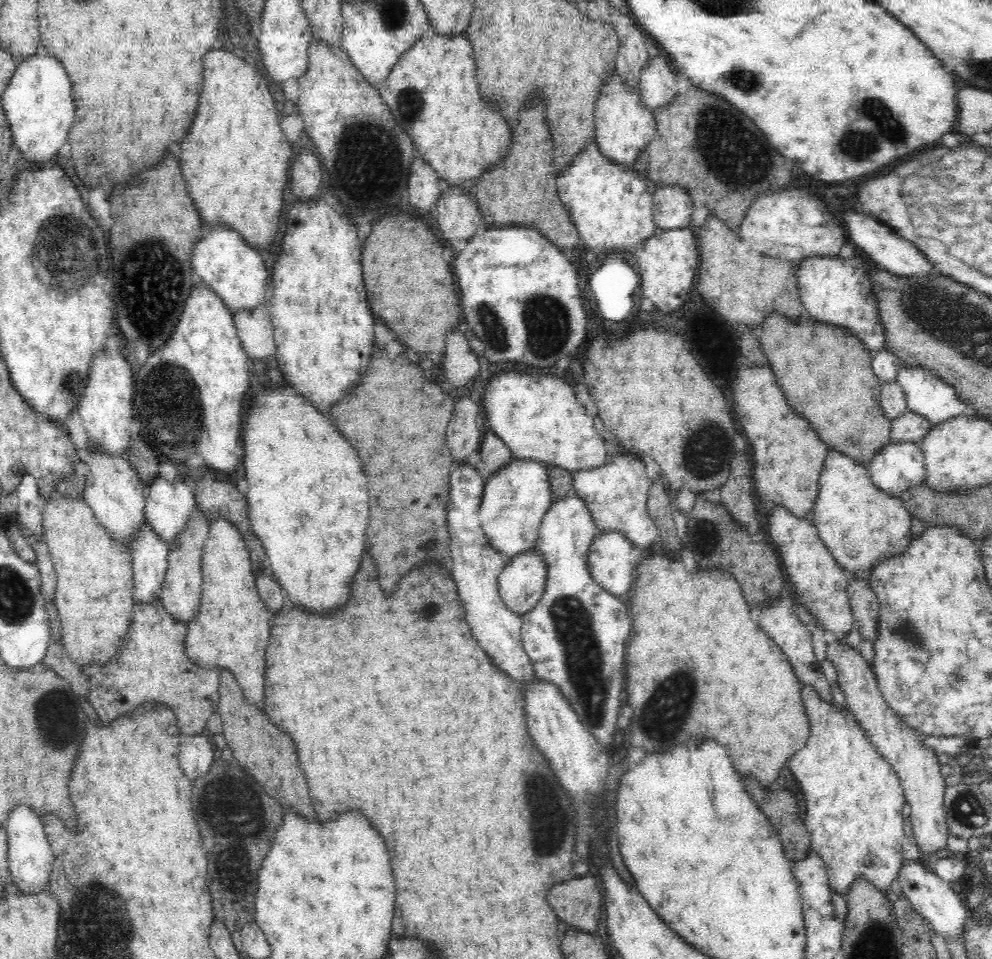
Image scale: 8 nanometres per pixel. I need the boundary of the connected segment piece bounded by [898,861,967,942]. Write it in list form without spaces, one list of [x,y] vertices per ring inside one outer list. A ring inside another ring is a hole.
[[[906,861],[903,865],[898,879],[904,890],[903,895],[912,903],[913,909],[928,921],[930,930],[935,935],[942,936],[945,942],[959,938],[967,916],[966,908],[958,894],[950,890],[950,885],[945,884],[934,872],[930,872],[930,869],[926,870],[922,864]]]

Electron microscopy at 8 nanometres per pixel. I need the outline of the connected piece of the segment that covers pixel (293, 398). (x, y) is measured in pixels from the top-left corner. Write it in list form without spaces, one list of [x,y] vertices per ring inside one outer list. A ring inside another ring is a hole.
[[[292,388],[272,390],[252,398],[242,430],[244,472],[248,482],[247,505],[251,529],[268,557],[268,572],[286,590],[290,602],[328,610],[348,598],[348,582],[360,566],[368,526],[368,482],[356,450],[308,400]]]

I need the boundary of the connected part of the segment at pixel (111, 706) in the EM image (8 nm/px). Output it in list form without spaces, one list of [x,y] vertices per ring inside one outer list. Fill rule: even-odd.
[[[160,601],[154,604],[133,606],[133,618],[123,638],[123,647],[106,665],[84,665],[88,677],[90,702],[106,724],[116,714],[128,714],[132,708],[146,703],[160,703],[172,709],[181,736],[193,737],[206,734],[205,726],[219,707],[221,669],[202,669],[194,665],[185,651],[187,626],[175,620]]]

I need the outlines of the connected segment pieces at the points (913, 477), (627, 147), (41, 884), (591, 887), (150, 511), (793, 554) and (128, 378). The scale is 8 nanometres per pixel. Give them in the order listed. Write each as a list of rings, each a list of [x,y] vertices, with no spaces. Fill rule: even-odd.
[[[890,442],[872,457],[867,471],[870,472],[872,485],[890,497],[901,498],[905,490],[920,486],[926,480],[923,454],[914,442]]]
[[[615,72],[608,74],[595,106],[594,141],[600,154],[604,154],[604,157],[616,162],[616,165],[623,166],[624,169],[635,168],[639,154],[656,135],[656,128],[655,116],[640,101],[639,90],[628,89],[623,79]]]
[[[18,806],[12,810],[4,829],[7,834],[8,871],[15,890],[24,894],[38,894],[40,891],[48,890],[54,858],[41,818],[27,806]]]
[[[572,876],[566,882],[552,886],[548,892],[548,904],[554,915],[566,922],[569,928],[596,934],[602,916],[602,894],[594,876]]]
[[[156,477],[146,491],[145,520],[156,537],[171,549],[196,508],[195,496],[179,478],[170,485]]]
[[[784,507],[772,508],[768,532],[776,549],[780,553],[780,562],[794,584],[793,590],[799,596],[801,604],[815,618],[822,631],[831,632],[836,640],[844,640],[853,629],[853,616],[849,606],[846,575],[842,567],[832,558],[830,551],[824,548],[816,527],[810,525],[808,518],[798,518]]]
[[[108,352],[96,354],[89,368],[89,378],[86,390],[81,396],[77,410],[82,419],[82,425],[88,433],[88,445],[94,449],[104,449],[114,453],[117,458],[127,458],[132,435],[130,424],[134,417],[132,400],[134,397],[134,378],[130,364],[124,362],[120,354],[110,356]]]

